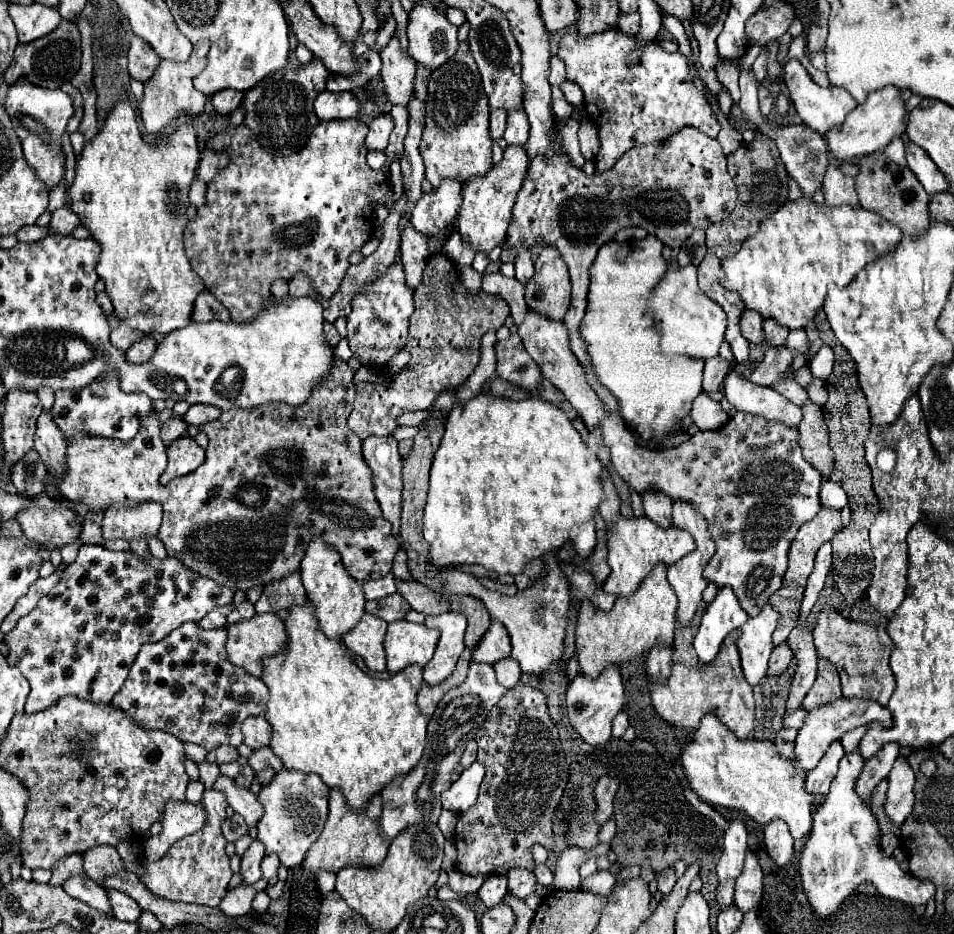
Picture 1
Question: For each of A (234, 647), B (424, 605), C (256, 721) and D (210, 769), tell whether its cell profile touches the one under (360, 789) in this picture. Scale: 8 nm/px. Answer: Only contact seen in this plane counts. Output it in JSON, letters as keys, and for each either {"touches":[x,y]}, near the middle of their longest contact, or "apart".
{"A":{"touches":[277,652]},"B":"apart","C":{"touches":[270,726]},"D":"apart"}

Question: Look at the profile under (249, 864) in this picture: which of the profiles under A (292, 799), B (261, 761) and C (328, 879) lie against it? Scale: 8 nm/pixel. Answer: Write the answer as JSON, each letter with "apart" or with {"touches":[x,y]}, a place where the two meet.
{"A":{"touches":[262,844]},"B":"apart","C":"apart"}

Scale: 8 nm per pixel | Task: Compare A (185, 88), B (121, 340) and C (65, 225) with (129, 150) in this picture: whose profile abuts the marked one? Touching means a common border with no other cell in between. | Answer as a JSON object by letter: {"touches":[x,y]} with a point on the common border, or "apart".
{"A":{"touches":[164,133]},"B":{"touches":[132,327]},"C":{"touches":[76,214]}}

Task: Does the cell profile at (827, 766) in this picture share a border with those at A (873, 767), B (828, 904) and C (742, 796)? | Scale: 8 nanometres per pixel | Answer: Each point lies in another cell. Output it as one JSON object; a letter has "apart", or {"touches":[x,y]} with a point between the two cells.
{"A":"apart","B":{"touches":[836,774]},"C":{"touches":[808,791]}}

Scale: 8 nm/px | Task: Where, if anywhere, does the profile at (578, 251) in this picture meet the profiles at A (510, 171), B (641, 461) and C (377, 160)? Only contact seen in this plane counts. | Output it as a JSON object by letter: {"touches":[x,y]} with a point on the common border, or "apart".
{"A":{"touches":[514,203]},"B":{"touches":[584,373]},"C":"apart"}

